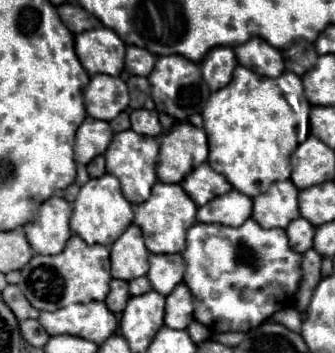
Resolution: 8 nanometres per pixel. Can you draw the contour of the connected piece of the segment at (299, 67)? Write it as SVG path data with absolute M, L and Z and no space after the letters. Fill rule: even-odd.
M298 41L298 43L294 43L290 49L282 51L282 57L284 57L286 71L292 71L292 73L296 73L298 77L302 77L308 69L312 69L312 67L316 65L318 53L316 53L316 49L314 49L312 43L308 43L308 41Z

